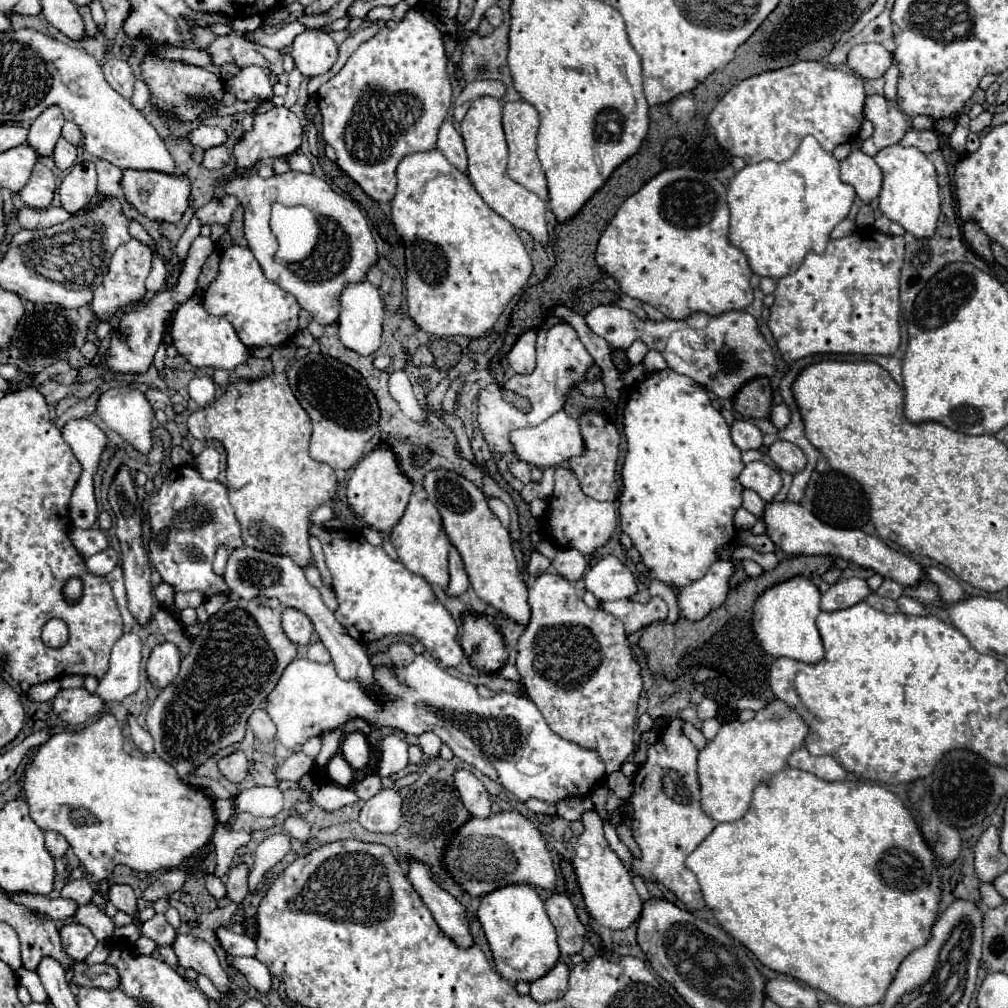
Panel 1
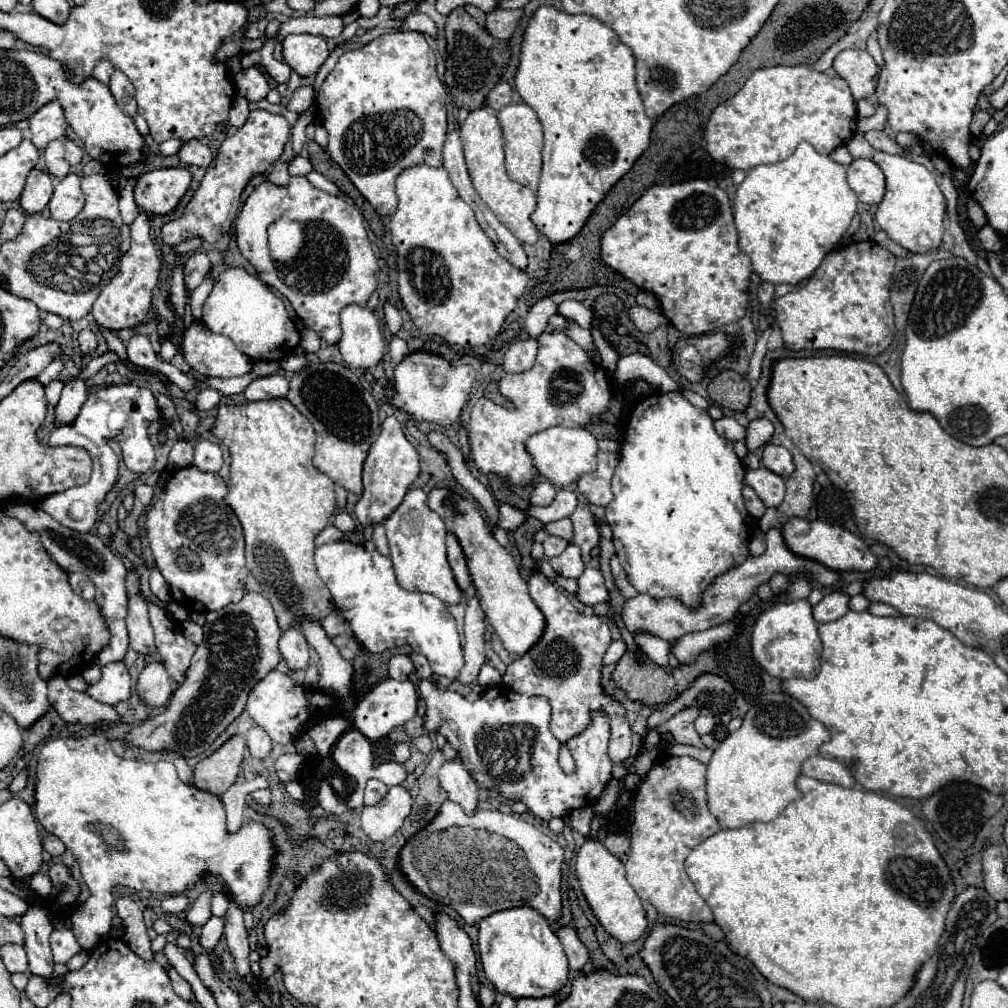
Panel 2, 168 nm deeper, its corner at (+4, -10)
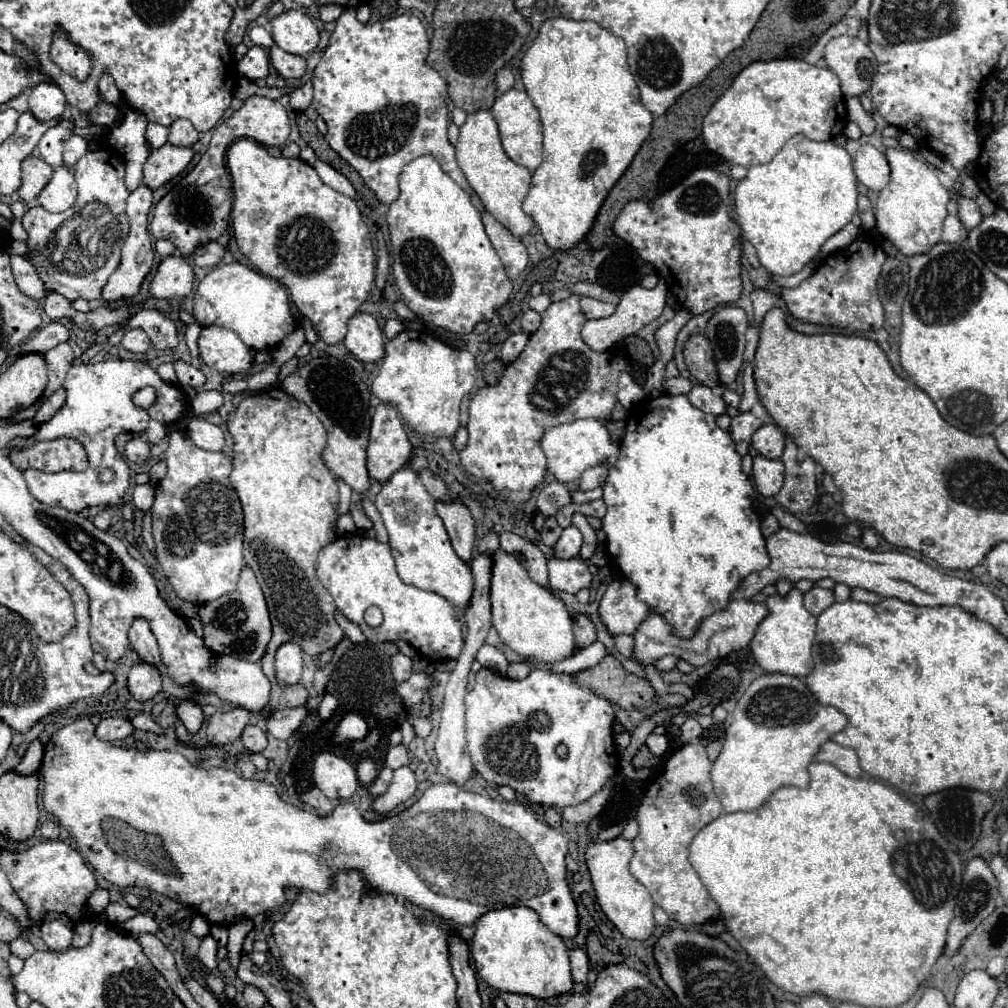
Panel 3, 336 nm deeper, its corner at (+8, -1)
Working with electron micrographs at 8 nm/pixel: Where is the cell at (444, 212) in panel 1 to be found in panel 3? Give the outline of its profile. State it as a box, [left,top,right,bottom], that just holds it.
[386,155,512,335]

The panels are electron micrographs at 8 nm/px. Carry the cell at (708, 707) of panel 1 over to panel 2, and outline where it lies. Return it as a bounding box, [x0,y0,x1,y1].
[696,716,716,734]

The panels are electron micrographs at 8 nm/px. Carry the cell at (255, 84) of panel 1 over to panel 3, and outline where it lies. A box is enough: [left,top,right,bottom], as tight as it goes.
[238,47,268,81]

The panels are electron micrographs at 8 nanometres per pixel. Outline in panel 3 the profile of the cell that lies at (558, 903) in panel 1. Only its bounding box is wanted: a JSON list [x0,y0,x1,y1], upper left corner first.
[568,947,588,981]

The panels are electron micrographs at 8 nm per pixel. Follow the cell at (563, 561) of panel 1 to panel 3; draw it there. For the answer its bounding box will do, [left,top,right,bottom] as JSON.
[552,527,582,559]

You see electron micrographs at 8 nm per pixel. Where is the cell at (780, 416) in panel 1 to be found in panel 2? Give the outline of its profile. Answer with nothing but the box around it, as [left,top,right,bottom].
[746,418,774,452]

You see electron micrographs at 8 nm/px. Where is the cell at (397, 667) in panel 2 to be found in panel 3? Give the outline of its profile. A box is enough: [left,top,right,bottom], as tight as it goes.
[390,653,412,681]

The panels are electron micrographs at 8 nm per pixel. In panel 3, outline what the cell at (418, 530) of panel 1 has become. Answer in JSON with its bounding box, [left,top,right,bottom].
[374,469,474,607]

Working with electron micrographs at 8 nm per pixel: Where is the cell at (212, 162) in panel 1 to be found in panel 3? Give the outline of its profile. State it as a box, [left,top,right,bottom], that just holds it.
[168,119,198,147]

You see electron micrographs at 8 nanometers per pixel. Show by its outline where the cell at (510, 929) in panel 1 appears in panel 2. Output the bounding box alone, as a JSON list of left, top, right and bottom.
[478,908,568,998]

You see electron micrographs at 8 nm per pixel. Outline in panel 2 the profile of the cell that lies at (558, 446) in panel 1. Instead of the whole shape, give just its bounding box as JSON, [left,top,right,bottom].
[526,426,598,488]

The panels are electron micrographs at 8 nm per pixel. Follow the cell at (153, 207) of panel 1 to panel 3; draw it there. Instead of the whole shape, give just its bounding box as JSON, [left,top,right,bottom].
[144,145,194,189]

